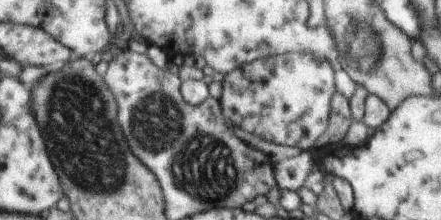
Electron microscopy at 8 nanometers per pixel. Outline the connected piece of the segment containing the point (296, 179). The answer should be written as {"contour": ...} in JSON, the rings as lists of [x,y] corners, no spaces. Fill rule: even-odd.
{"contour":[[[307,150],[301,151],[296,157],[274,163],[277,187],[280,190],[297,192],[313,167],[314,163]]]}

